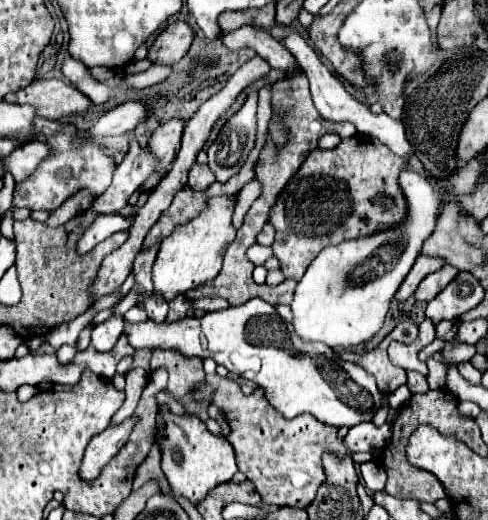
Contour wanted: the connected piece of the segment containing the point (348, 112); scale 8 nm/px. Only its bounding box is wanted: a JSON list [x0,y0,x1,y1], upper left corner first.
[282,32,412,158]

